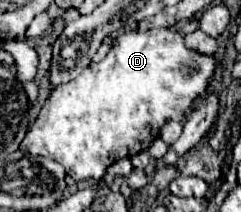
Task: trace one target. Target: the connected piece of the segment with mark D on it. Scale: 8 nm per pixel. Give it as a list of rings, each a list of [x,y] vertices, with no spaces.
[[[122,30],[118,32],[114,46],[110,48],[104,60],[92,62],[76,80],[62,86],[60,92],[52,92],[50,100],[46,100],[36,120],[28,128],[20,150],[60,162],[66,168],[66,174],[74,180],[100,180],[112,162],[148,150],[150,142],[158,138],[158,132],[164,122],[180,122],[192,102],[206,92],[214,70],[216,58],[186,48],[184,38],[178,30]]]

